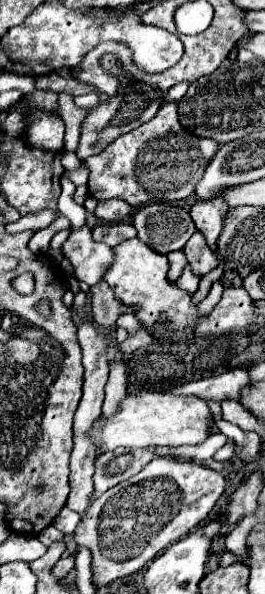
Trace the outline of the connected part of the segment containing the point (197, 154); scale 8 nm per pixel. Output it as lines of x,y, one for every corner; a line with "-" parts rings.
165,102
153,120
113,140
101,154
87,158
87,166
91,170
87,182
89,194
99,202
121,198
133,208
147,206
149,202
187,200
195,192
197,182
203,178
205,166
209,166
217,150
217,142
197,138
181,126
177,102

